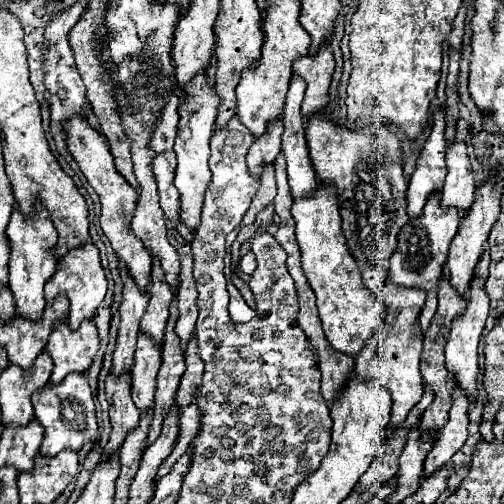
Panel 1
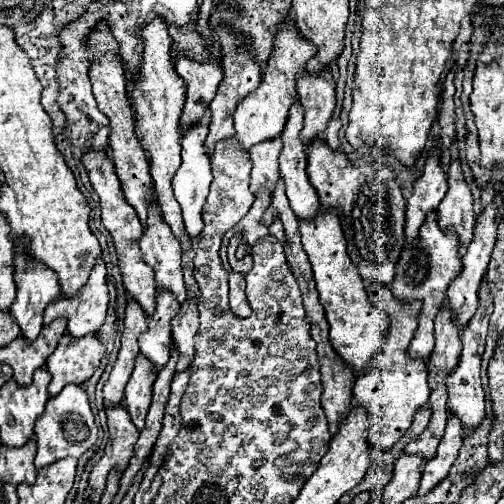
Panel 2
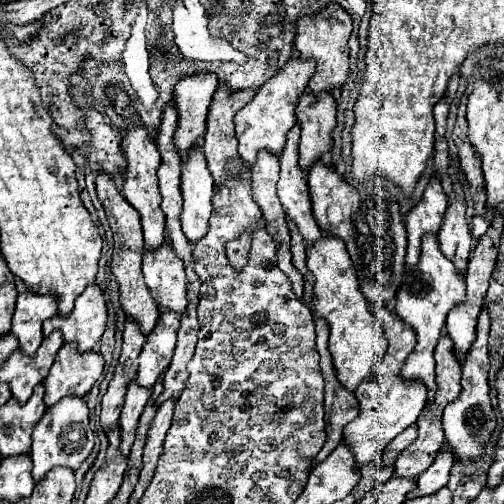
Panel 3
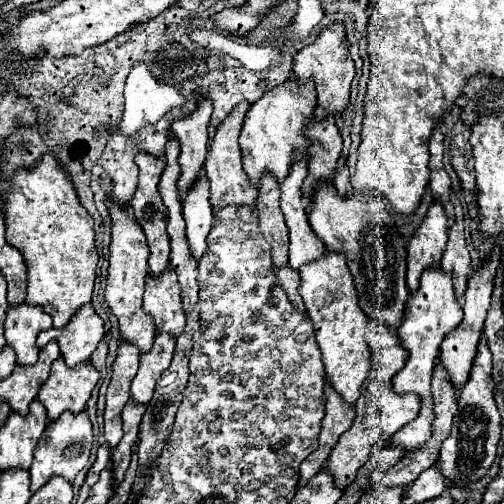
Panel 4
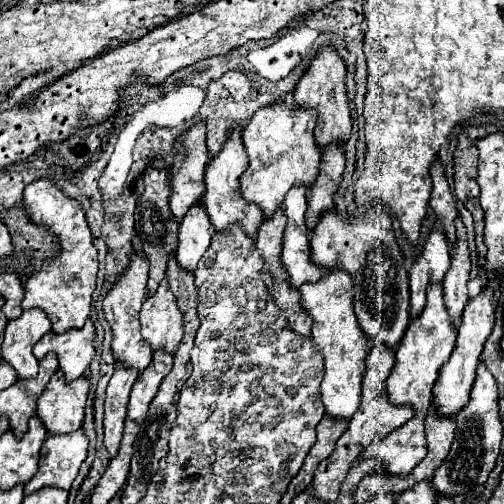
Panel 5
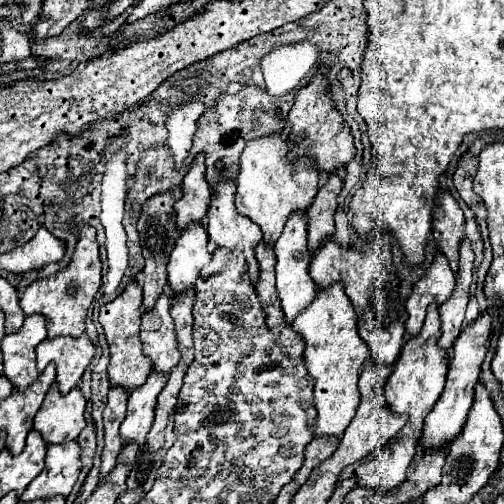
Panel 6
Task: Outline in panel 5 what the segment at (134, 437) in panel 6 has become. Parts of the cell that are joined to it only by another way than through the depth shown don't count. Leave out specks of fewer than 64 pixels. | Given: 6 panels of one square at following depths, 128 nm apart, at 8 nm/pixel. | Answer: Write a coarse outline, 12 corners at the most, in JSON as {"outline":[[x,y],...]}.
{"outline":[[154,352],[130,392],[128,420],[142,424],[172,356]]}

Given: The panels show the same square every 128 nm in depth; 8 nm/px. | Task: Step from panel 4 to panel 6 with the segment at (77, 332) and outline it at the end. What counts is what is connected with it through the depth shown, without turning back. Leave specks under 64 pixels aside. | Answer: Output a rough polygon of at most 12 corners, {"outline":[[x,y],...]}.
{"outline":[[88,336],[46,338],[38,370],[56,364],[60,394],[68,394],[92,362]]}

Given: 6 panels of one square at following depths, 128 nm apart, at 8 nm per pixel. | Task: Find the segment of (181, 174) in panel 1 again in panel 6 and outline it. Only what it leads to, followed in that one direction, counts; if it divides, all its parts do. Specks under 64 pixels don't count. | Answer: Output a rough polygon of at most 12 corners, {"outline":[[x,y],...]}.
{"outline":[[190,224],[168,262],[170,296],[196,286],[210,262],[208,234]]}

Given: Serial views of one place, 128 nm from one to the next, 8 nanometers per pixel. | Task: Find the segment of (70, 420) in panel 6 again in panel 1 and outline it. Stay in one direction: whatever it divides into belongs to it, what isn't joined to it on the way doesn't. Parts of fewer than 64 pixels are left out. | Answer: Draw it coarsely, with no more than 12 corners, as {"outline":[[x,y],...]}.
{"outline":[[94,322],[56,324],[52,384],[84,374],[100,348]]}

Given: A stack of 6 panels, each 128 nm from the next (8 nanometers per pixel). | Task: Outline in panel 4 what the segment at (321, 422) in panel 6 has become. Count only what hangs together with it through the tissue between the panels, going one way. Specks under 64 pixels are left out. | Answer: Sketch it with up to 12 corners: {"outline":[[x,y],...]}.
{"outline":[[346,260],[300,268],[330,386],[356,404],[368,318]]}

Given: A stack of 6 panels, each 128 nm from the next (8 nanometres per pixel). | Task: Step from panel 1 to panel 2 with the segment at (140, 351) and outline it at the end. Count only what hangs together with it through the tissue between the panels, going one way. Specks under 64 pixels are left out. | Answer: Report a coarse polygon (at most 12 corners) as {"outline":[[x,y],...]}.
{"outline":[[136,358],[124,408],[138,432],[152,400],[152,364]]}

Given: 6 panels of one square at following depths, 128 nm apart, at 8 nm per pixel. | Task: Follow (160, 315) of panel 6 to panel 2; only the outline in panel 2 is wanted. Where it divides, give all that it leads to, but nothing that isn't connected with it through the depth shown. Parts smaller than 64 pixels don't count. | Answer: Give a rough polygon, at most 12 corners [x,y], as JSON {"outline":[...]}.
{"outline":[[150,206],[140,238],[144,262],[156,286],[182,304],[180,242]]}

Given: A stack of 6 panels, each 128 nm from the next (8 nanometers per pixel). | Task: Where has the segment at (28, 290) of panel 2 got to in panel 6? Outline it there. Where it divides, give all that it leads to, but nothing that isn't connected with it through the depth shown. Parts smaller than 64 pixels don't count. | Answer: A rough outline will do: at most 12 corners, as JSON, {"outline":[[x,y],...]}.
{"outline":[[44,316],[2,340],[4,376],[18,392],[36,378]]}

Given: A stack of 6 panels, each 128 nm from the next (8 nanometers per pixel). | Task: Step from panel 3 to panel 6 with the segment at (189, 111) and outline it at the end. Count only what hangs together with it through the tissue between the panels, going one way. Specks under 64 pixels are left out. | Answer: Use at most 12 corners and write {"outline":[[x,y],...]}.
{"outline":[[198,154],[174,204],[178,230],[202,222],[212,192]]}

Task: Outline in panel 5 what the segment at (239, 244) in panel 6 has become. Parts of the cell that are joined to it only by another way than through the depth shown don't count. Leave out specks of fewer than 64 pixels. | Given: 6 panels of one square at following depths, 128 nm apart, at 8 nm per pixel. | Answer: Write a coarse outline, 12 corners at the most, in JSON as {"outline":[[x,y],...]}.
{"outline":[[240,130],[206,168],[204,206],[216,232],[256,238],[264,218],[240,196],[248,160]]}

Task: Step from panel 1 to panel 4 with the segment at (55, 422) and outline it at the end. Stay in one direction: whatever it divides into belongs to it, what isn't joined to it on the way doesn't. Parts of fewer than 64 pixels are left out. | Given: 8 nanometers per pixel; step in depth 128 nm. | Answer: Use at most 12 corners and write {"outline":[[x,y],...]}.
{"outline":[[68,412],[48,424],[30,468],[30,492],[88,464],[92,424]]}

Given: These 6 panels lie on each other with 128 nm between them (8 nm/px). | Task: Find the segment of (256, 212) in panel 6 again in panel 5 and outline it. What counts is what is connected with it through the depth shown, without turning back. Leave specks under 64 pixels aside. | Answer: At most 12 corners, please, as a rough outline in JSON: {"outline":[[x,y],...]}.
{"outline":[[256,110],[242,132],[244,200],[264,218],[320,172],[316,116]]}

